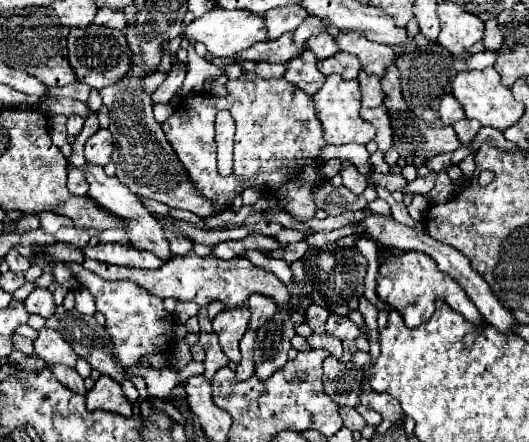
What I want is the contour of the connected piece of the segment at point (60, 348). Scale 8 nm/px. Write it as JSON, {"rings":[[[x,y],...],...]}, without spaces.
{"rings":[[[43,327],[39,331],[39,337],[33,341],[33,347],[35,347],[35,355],[41,357],[45,361],[45,365],[57,365],[57,363],[61,363],[61,365],[67,365],[71,369],[75,367],[75,361],[77,361],[75,351],[53,329]]]}

